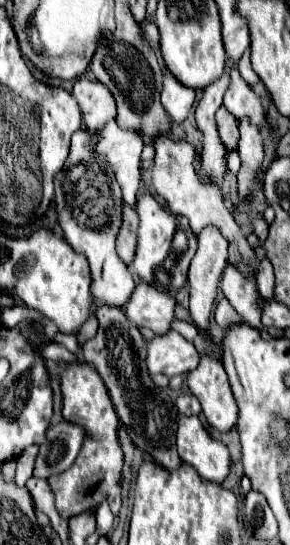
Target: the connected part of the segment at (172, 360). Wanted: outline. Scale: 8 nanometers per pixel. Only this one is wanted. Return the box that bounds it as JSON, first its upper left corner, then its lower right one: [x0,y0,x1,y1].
[147,331,201,375]

